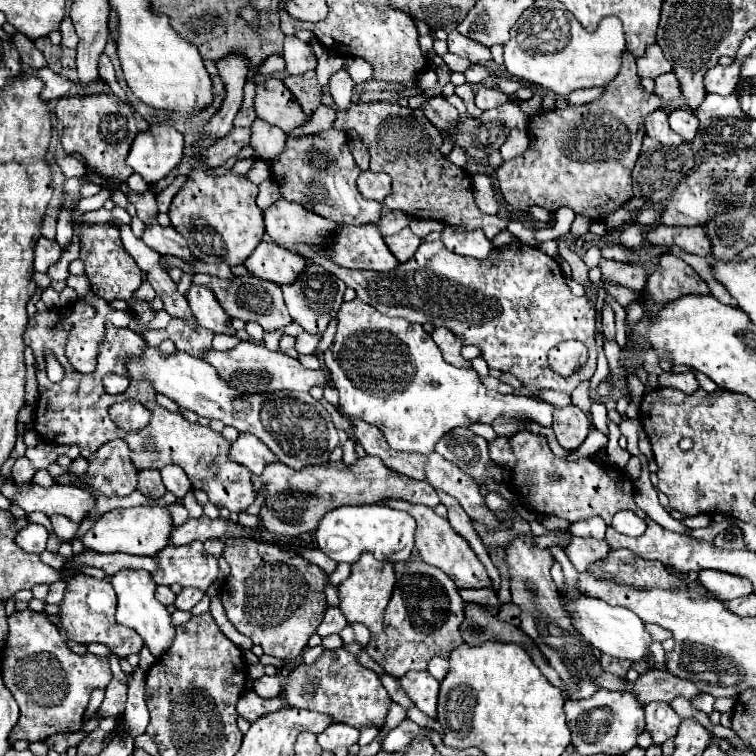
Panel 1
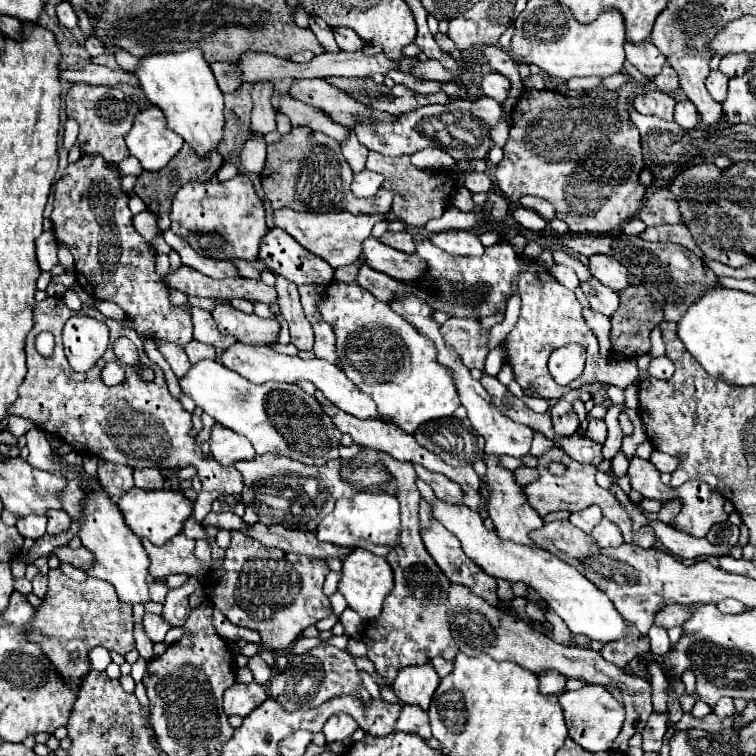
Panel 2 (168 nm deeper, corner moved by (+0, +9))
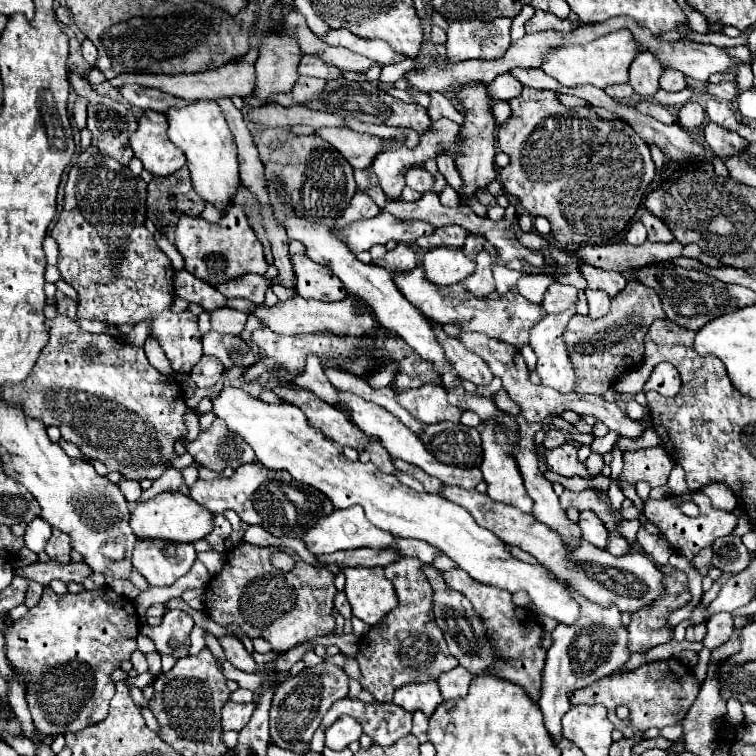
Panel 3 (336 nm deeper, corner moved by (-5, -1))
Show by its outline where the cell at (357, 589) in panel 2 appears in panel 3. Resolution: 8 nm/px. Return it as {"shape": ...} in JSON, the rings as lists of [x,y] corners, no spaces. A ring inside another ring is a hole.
{"shape":[[[349,567],[343,569],[343,573],[347,577],[345,595],[353,609],[353,617],[367,625],[375,625],[397,607],[393,583],[383,575],[383,567]]]}

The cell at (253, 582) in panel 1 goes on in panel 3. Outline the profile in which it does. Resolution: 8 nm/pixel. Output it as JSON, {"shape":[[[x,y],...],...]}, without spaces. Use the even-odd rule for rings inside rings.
{"shape":[[[247,541],[227,551],[223,571],[205,587],[205,613],[219,625],[239,625],[251,639],[263,637],[273,645],[275,653],[285,653],[303,641],[335,633],[335,575],[325,567],[307,565],[295,551],[285,547],[277,547],[277,551],[291,555],[295,567],[293,571],[275,569],[271,565],[273,551],[275,547],[257,547]]]}

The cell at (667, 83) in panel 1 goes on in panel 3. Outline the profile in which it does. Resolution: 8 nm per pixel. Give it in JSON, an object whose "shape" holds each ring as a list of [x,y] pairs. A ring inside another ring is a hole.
{"shape":[[[667,69],[667,71],[661,75],[659,85],[661,85],[661,89],[665,89],[665,91],[681,91],[681,89],[685,89],[687,83],[685,83],[685,75],[683,75],[683,73]]]}

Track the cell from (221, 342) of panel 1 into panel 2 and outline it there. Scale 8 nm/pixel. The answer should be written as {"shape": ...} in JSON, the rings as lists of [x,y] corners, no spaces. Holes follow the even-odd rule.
{"shape":[[[192,307],[192,321],[194,321],[194,339],[206,345],[216,347],[218,351],[228,349],[232,343],[236,343],[236,337],[230,335],[222,335],[218,331],[218,327],[214,325],[214,319],[208,317],[208,313],[204,309]]]}

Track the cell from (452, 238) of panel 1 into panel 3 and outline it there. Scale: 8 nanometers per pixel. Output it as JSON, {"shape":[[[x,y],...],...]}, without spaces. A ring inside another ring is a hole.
{"shape":[[[435,247],[423,257],[425,275],[437,285],[459,283],[475,271],[475,261],[467,259],[459,247]]]}

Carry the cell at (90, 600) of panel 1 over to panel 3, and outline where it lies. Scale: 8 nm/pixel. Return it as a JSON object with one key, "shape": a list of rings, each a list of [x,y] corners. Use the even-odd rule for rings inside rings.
{"shape":[[[45,587],[41,603],[29,609],[23,619],[11,621],[5,633],[5,653],[9,663],[31,679],[31,683],[27,683],[27,703],[35,727],[47,735],[65,735],[67,731],[79,731],[89,723],[103,721],[107,717],[109,701],[115,695],[111,671],[119,669],[121,663],[137,649],[137,633],[139,617],[133,601],[123,595],[119,597],[111,587],[81,591],[77,595],[55,595],[51,587]]]}

